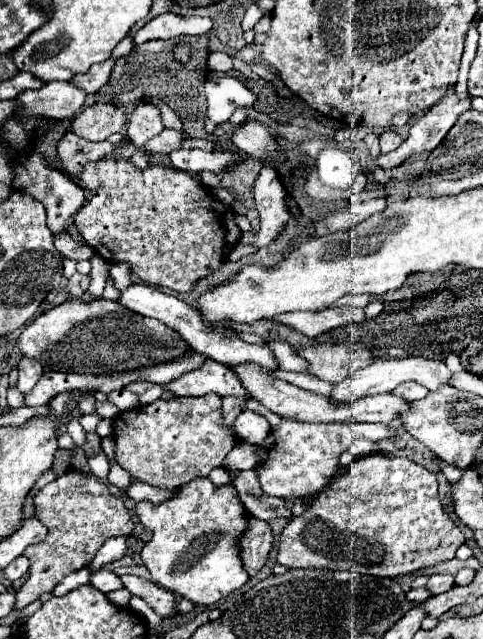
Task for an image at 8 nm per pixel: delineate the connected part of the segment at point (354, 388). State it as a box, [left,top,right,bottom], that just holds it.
[328,356,452,404]

